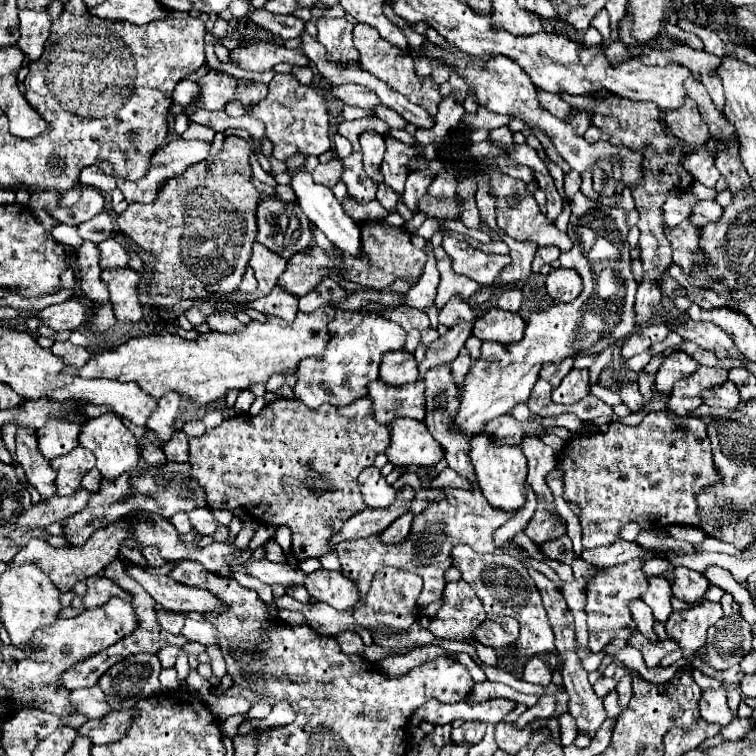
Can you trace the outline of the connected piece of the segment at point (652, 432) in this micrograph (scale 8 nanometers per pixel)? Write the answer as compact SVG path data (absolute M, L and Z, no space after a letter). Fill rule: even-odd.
M651 410L645 414L641 424L623 426L611 422L609 432L581 432L573 436L563 454L559 456L557 468L565 474L565 494L567 502L573 502L581 508L581 526L583 526L583 546L597 548L609 546L619 538L621 526L629 522L637 522L643 530L661 530L671 524L699 524L699 514L695 506L695 498L699 490L713 486L719 482L717 470L713 466L713 454L707 438L706 425L697 418L687 420L687 432L677 430L665 410Z

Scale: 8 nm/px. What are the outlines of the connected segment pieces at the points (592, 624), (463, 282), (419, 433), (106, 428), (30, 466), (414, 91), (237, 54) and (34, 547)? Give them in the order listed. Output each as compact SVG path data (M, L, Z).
M629 560L613 568L599 572L587 586L587 622L589 622L589 648L591 652L601 652L615 638L629 638L635 630L635 622L629 614L629 602L641 598L647 590L647 576L641 572L641 560Z
M440 232L434 233L431 237L437 269L440 273L440 282L435 298L435 305L438 311L455 295L467 299L479 288L479 285L474 280L461 276L453 270L452 260L441 246L442 240L443 234Z
M397 418L389 424L391 444L387 458L395 466L435 466L443 458L443 448L427 432L423 422L411 418Z
M103 414L99 418L91 418L79 434L79 444L87 450L91 450L97 458L97 468L105 480L117 480L121 474L129 474L131 468L139 464L139 450L137 440L129 432L129 428L123 426L123 422L115 414Z
M27 428L17 430L17 462L25 470L27 482L41 494L41 500L47 502L55 496L55 470L37 450L37 436Z
M357 24L355 30L353 30L353 42L355 42L355 48L359 50L361 54L361 68L371 72L373 76L377 76L379 80L383 80L389 88L401 92L409 102L413 104L419 104L421 108L425 108L431 116L437 114L437 106L441 102L441 94L439 94L439 86L435 86L431 80L421 80L417 78L415 70L413 70L413 62L411 58L403 56L399 52L397 46L391 46L387 40L383 40L379 36L379 32L375 32L375 28L367 26L367 24Z
M243 42L241 48L231 50L231 60L237 62L243 70L267 72L279 62L289 62L293 66L309 66L309 58L301 50L287 50L271 42Z
M129 512L123 518L119 518L117 522L111 522L107 526L97 528L89 540L85 542L83 548L53 548L49 546L45 540L41 538L31 538L29 544L25 548L21 548L21 552L27 554L35 554L37 558L37 566L49 576L49 580L55 584L55 588L59 588L61 592L69 592L77 582L95 576L97 572L101 572L113 558L121 556L121 546L125 546L131 538L133 538L133 530L131 524L137 518L137 514Z

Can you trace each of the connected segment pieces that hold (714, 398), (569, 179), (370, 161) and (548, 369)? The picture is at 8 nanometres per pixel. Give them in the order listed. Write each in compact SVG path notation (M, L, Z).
M725 382L717 388L709 388L709 390L701 392L701 396L703 396L703 404L707 404L711 408L729 408L729 410L733 410L739 404L739 390L731 382Z
M571 170L569 174L565 174L565 194L569 198L579 190L579 186L581 186L581 174L579 172Z
M365 132L361 136L361 152L363 152L363 164L365 164L365 172L375 180L375 182L383 182L381 174L377 172L383 160L383 152L385 152L385 142L381 136L377 136L377 132Z
M565 358L559 362L551 362L551 364L543 364L539 378L547 380L553 388L557 388L561 384L561 380L569 374L569 370L573 368L573 358Z

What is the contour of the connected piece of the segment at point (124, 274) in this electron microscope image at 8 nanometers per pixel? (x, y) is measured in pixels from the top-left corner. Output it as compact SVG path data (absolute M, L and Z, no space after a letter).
M117 268L101 272L101 278L109 288L115 318L119 322L139 322L143 316L143 306L139 304L139 274L131 268Z

